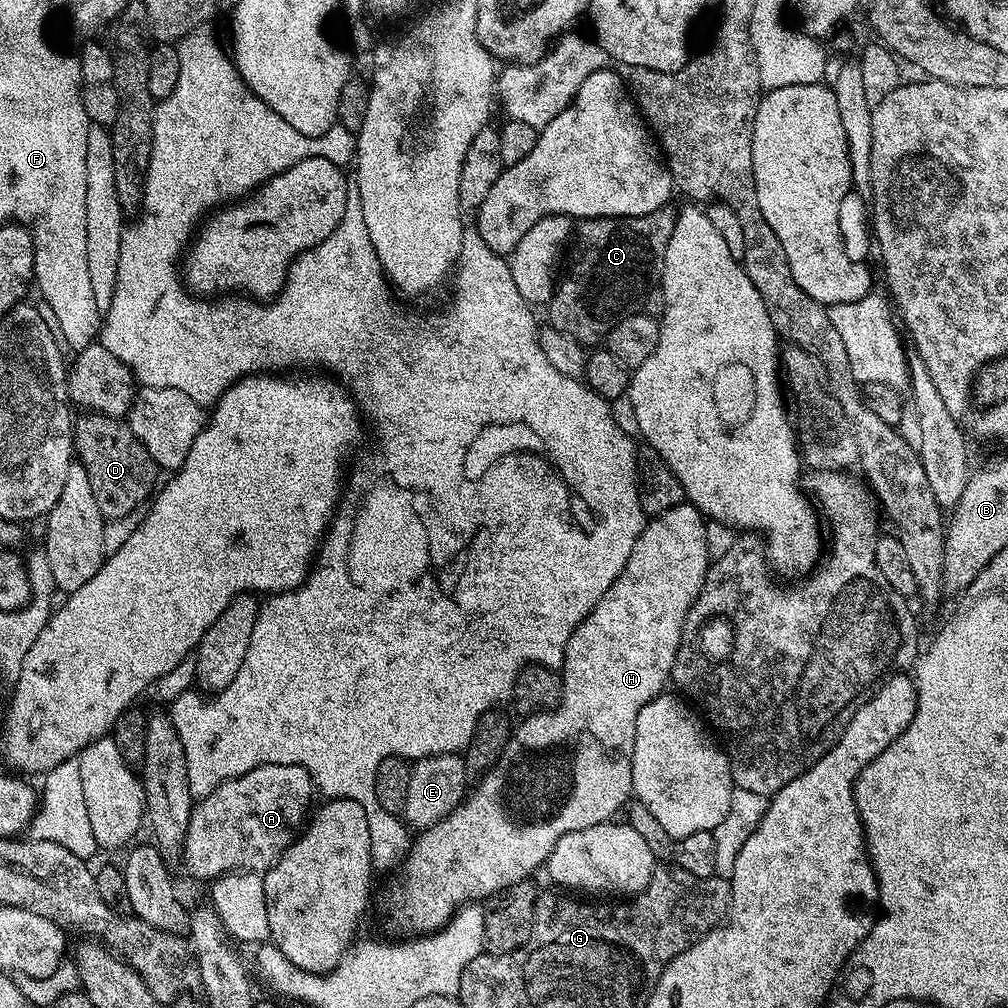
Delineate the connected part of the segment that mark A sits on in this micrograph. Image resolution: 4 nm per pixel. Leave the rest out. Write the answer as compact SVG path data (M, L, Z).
M267 764L246 774L222 782L209 796L193 807L190 826L186 830L182 864L192 876L211 882L229 873L263 874L299 837L310 816L314 785L312 775L302 766L293 764Z

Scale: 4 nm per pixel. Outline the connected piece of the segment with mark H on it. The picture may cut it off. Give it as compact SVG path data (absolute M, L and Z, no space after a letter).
M682 503L666 510L662 514L651 517L645 523L640 532L640 536L634 542L634 550L630 550L630 558L618 574L614 586L606 590L606 594L594 606L594 610L584 621L577 626L570 634L570 642L566 642L564 651L564 667L562 669L562 679L564 690L560 694L560 703L554 708L534 712L523 717L524 720L515 725L508 740L507 748L501 753L496 763L492 765L479 779L475 781L476 789L469 791L461 800L459 806L453 809L448 816L442 818L434 826L423 829L411 841L411 848L399 865L398 873L400 877L393 882L388 898L388 910L391 920L401 928L404 934L423 934L432 933L440 930L457 909L469 902L480 902L485 898L491 898L503 888L508 888L512 884L517 884L520 880L529 879L536 867L543 865L548 856L554 850L554 846L560 838L567 832L574 830L586 830L595 824L607 824L613 819L616 811L623 809L629 803L633 795L632 790L632 755L634 754L634 734L636 733L636 723L638 722L638 710L646 706L654 697L661 695L665 691L664 687L669 687L672 679L672 667L674 666L676 655L685 639L686 633L684 623L690 614L690 606L698 598L702 590L702 582L708 573L710 555L708 556L708 528L706 518L698 511L693 504Z

